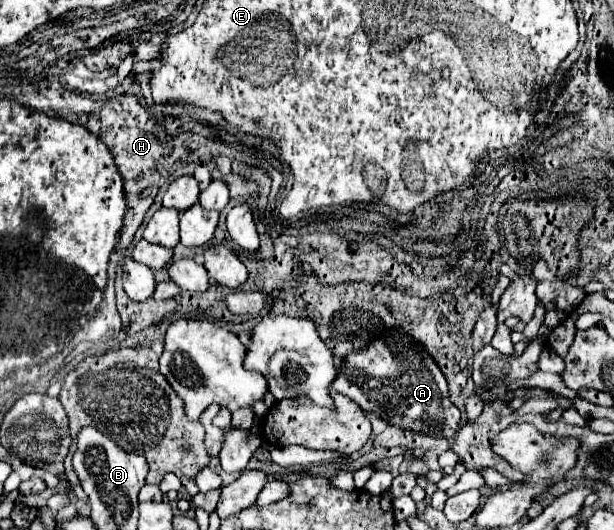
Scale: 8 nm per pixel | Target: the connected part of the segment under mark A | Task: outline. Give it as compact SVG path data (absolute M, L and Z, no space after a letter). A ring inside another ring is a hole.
M392 329L384 339L378 339L378 343L370 343L364 353L360 351L350 355L350 359L344 359L344 371L338 373L334 389L358 403L362 411L376 413L398 429L454 437L460 425L462 413L448 399L448 383L442 371L404 331Z

